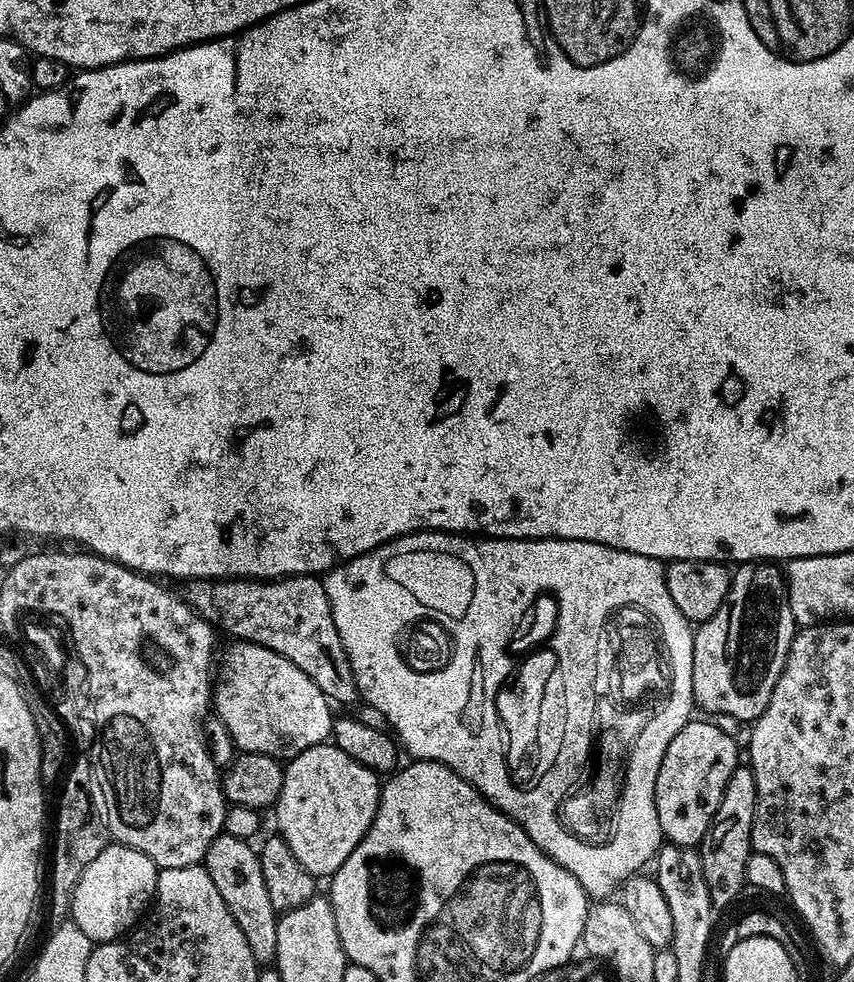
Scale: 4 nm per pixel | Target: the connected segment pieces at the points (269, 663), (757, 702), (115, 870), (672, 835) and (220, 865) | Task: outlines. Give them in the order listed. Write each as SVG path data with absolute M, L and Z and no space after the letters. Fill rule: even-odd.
M247 642L233 643L233 648L224 656L224 673L219 673L214 688L214 708L220 711L220 720L226 731L232 735L240 752L257 752L287 762L293 760L302 750L325 743L332 734L334 719L330 701L306 673L269 648Z
M744 562L739 565L737 572L731 573L732 584L728 587L726 598L722 602L722 606L718 611L710 617L710 619L703 621L695 629L692 637L692 699L697 705L700 704L705 708L708 714L713 712L721 712L722 714L730 714L735 720L741 722L754 722L766 710L766 706L770 702L770 698L774 694L774 686L778 682L778 678L784 669L784 663L788 661L788 654L792 650L792 637L798 631L798 625L792 618L792 611L790 610L790 602L788 601L788 585L786 583L786 576L783 571L780 572L775 563L772 562Z
M109 842L78 878L72 892L71 923L77 924L93 942L119 941L133 927L140 911L153 903L157 871L156 863L146 854L119 842Z
M689 719L682 730L674 734L670 746L666 746L654 790L663 839L681 848L696 848L699 840L701 843L709 835L719 803L726 794L726 784L738 765L733 733L718 730L711 719L696 719Z
M221 834L214 838L214 842L210 842L202 866L210 878L214 878L214 886L218 886L222 902L226 902L230 914L234 914L234 922L238 922L238 930L246 934L246 943L250 945L250 954L254 954L257 965L268 966L275 961L278 950L278 913L272 909L270 894L266 894L260 857L252 846L242 838Z

